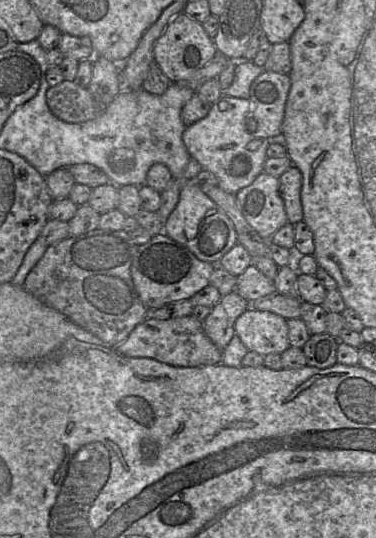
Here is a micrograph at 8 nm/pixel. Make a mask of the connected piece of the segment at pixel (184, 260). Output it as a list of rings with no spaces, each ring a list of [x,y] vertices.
[[[159,233],[137,247],[131,264],[131,275],[140,300],[151,311],[170,303],[190,299],[210,285],[210,277],[216,265],[198,259],[165,233]]]

